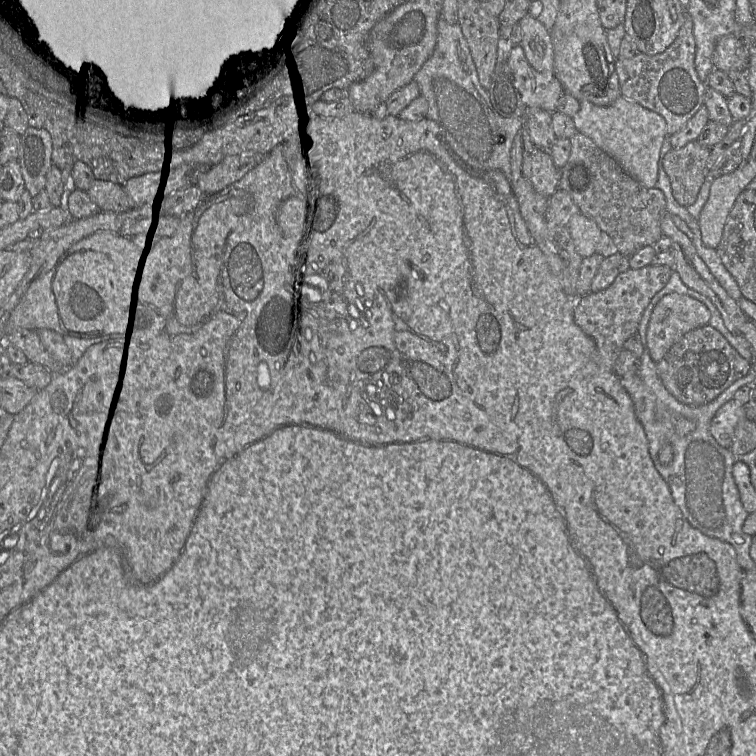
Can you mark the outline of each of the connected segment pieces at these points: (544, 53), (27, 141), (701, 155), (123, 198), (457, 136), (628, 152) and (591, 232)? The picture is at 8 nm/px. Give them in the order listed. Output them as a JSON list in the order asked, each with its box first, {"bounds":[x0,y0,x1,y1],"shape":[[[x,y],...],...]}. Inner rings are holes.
[{"bounds":[519,15,554,74],"shape":[[[532,15],[525,16],[519,26],[522,32],[520,46],[529,64],[538,72],[554,74],[554,51],[550,31]]]},{"bounds":[18,127,52,197],"shape":[[[28,127],[20,136],[18,163],[25,190],[35,197],[44,190],[52,160],[52,141],[44,129]]]},{"bounds":[663,141,710,207],"shape":[[[698,141],[688,142],[682,148],[671,149],[663,158],[675,200],[684,207],[697,200],[707,176],[710,148]]]},{"bounds":[86,179,132,212],"shape":[[[95,179],[86,193],[99,211],[123,212],[132,207],[120,184]]]},{"bounds":[415,17,525,183],"shape":[[[441,17],[437,22],[437,42],[430,58],[415,74],[420,96],[425,98],[428,109],[425,119],[436,122],[452,155],[477,172],[500,170],[511,183],[511,148],[515,135],[525,125],[524,118],[503,118],[493,109],[488,90],[479,82],[468,43],[458,23],[449,24]]]},{"bounds":[572,95,667,187],"shape":[[[622,95],[608,106],[597,106],[589,101],[579,102],[580,109],[572,118],[576,130],[590,138],[603,152],[612,157],[624,172],[644,187],[656,187],[660,152],[667,138],[665,119]]]},{"bounds":[567,213,602,258],"shape":[[[578,213],[570,218],[567,228],[580,256],[585,258],[597,253],[602,231],[593,220]]]}]

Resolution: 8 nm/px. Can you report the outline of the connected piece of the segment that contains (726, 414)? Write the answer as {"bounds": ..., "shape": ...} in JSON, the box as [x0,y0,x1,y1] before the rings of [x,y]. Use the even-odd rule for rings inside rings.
{"bounds":[710,399,745,449],"shape":[[[732,399],[717,410],[710,424],[710,433],[720,446],[729,449],[736,425],[745,417],[745,406]]]}

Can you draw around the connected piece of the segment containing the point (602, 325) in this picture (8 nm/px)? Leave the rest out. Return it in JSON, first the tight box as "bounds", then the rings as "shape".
{"bounds":[574,265,673,369],"shape":[[[647,265],[619,274],[605,290],[590,292],[575,301],[574,322],[591,337],[607,367],[614,369],[617,357],[624,349],[625,341],[637,330],[642,314],[653,298],[668,283],[673,267]]]}

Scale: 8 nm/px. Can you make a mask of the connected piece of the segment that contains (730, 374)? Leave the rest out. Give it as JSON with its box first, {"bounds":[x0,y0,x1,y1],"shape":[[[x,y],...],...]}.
{"bounds":[657,325,751,406],"shape":[[[710,325],[687,332],[657,363],[658,376],[667,391],[679,402],[691,406],[712,402],[750,369],[751,363]]]}

